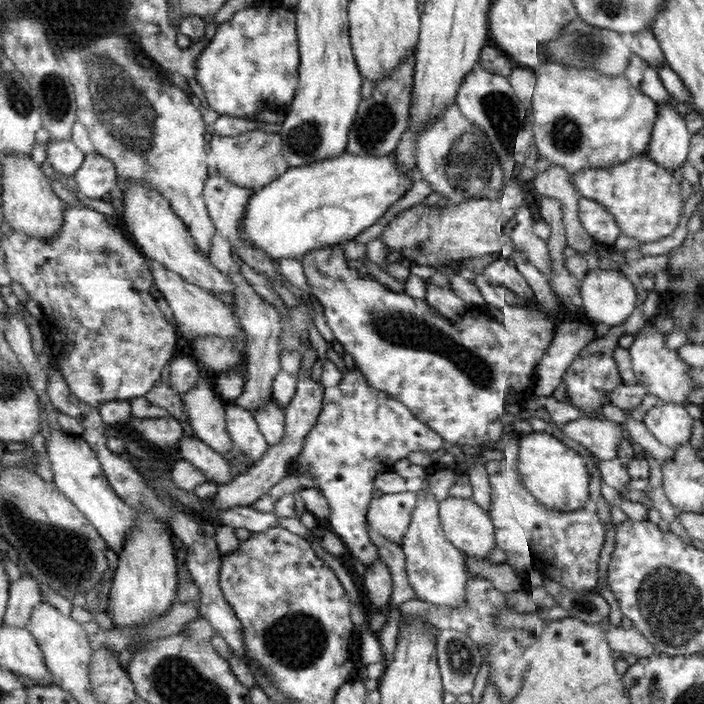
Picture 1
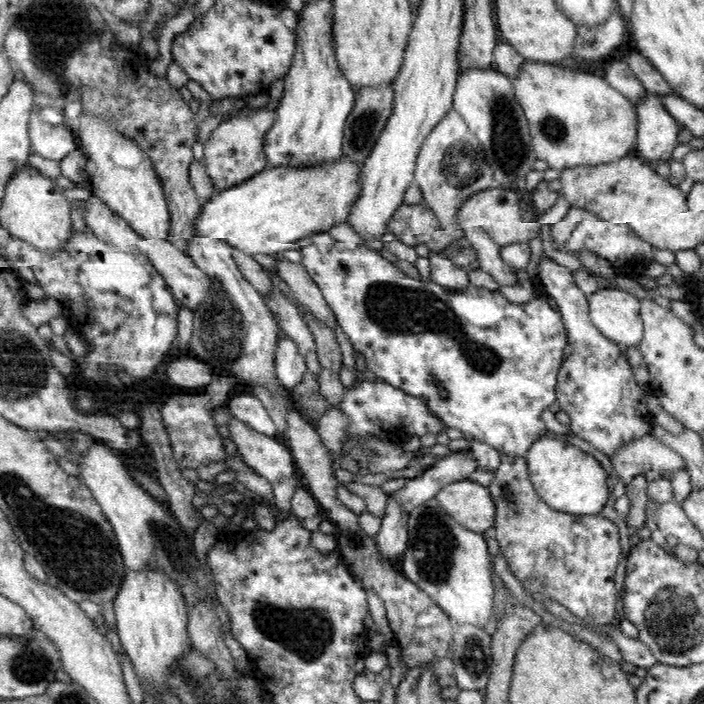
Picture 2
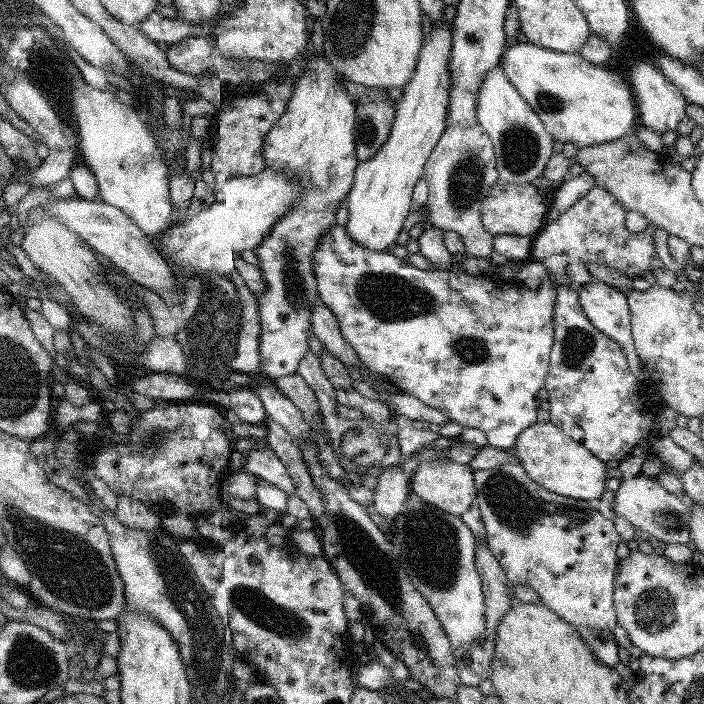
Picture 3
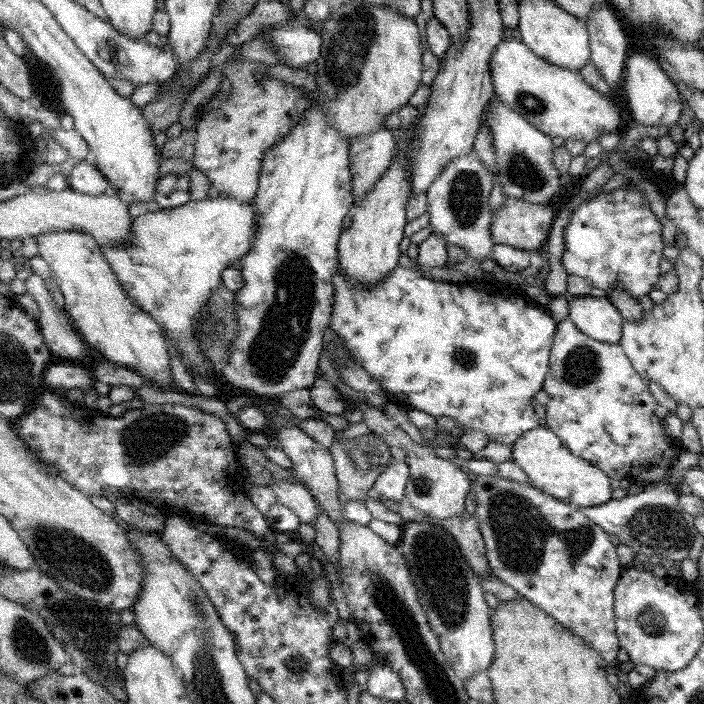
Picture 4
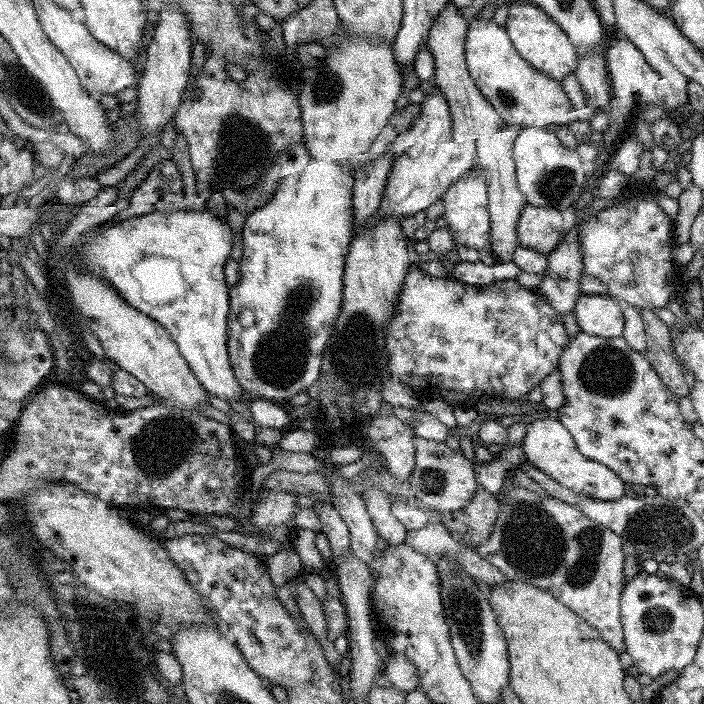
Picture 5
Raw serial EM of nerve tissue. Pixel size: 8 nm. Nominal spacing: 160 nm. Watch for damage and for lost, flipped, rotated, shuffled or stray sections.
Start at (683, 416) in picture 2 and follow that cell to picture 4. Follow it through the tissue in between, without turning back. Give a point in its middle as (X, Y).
(668, 347)

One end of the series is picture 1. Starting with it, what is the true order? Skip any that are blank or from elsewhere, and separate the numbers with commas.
1, 2, 3, 4, 5

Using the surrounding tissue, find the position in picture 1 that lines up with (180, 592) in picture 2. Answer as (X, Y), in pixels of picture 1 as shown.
(170, 606)

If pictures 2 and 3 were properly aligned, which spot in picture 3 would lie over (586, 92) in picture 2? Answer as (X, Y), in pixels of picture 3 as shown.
(596, 80)

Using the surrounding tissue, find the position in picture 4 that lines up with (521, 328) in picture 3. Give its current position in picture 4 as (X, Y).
(521, 339)

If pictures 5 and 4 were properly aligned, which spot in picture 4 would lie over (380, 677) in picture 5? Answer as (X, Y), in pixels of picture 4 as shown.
(368, 679)

